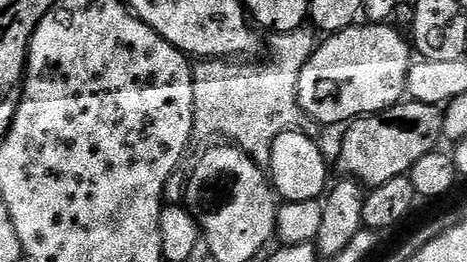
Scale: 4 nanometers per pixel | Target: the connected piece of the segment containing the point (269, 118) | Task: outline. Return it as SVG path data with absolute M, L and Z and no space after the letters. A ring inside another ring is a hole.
M303 26L291 32L275 32L269 37L268 52L270 60L263 64L258 62L235 62L229 60L203 60L199 59L193 65L194 69L194 134L200 141L225 142L239 148L260 169L269 169L272 162L272 146L276 138L285 132L303 132L305 136L317 137L320 132L319 125L310 119L298 101L298 87L300 86L300 70L308 62L316 47L315 33L309 27Z

